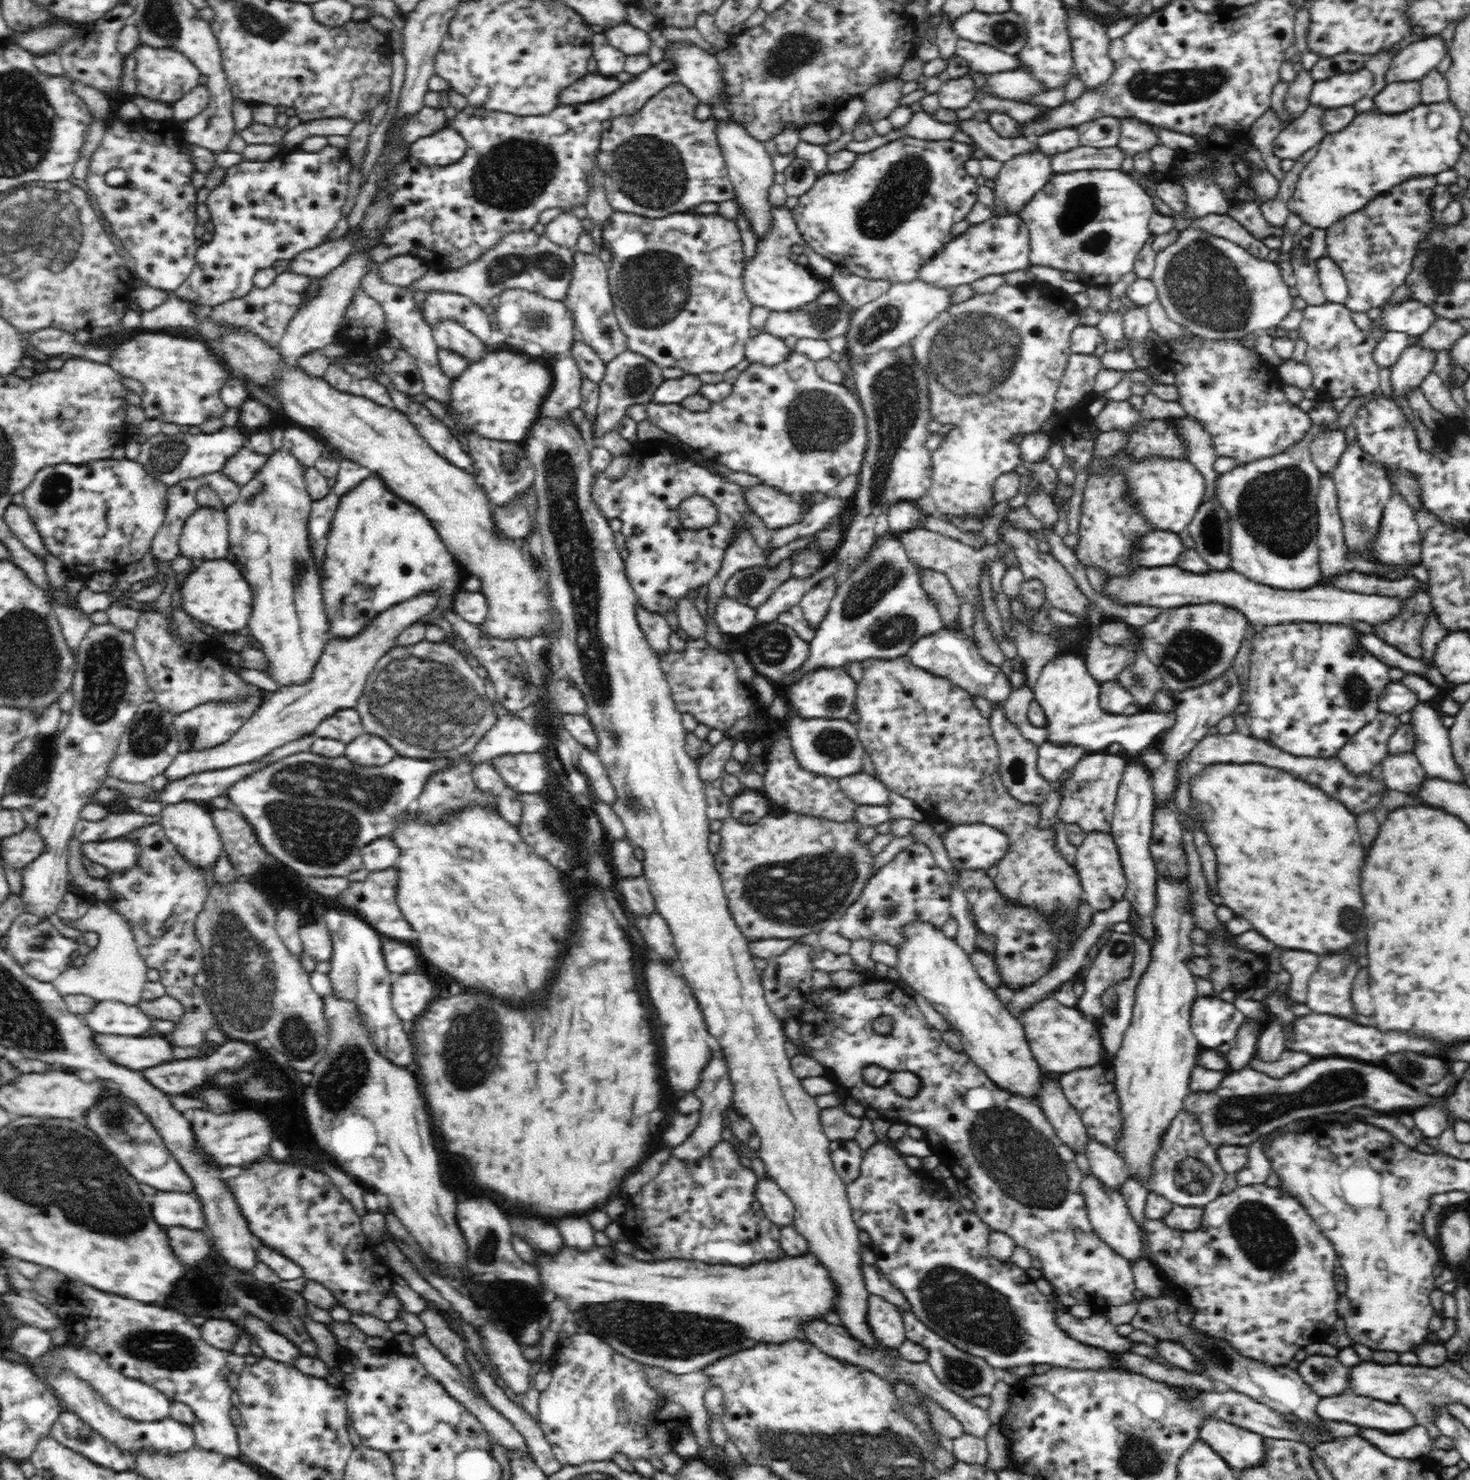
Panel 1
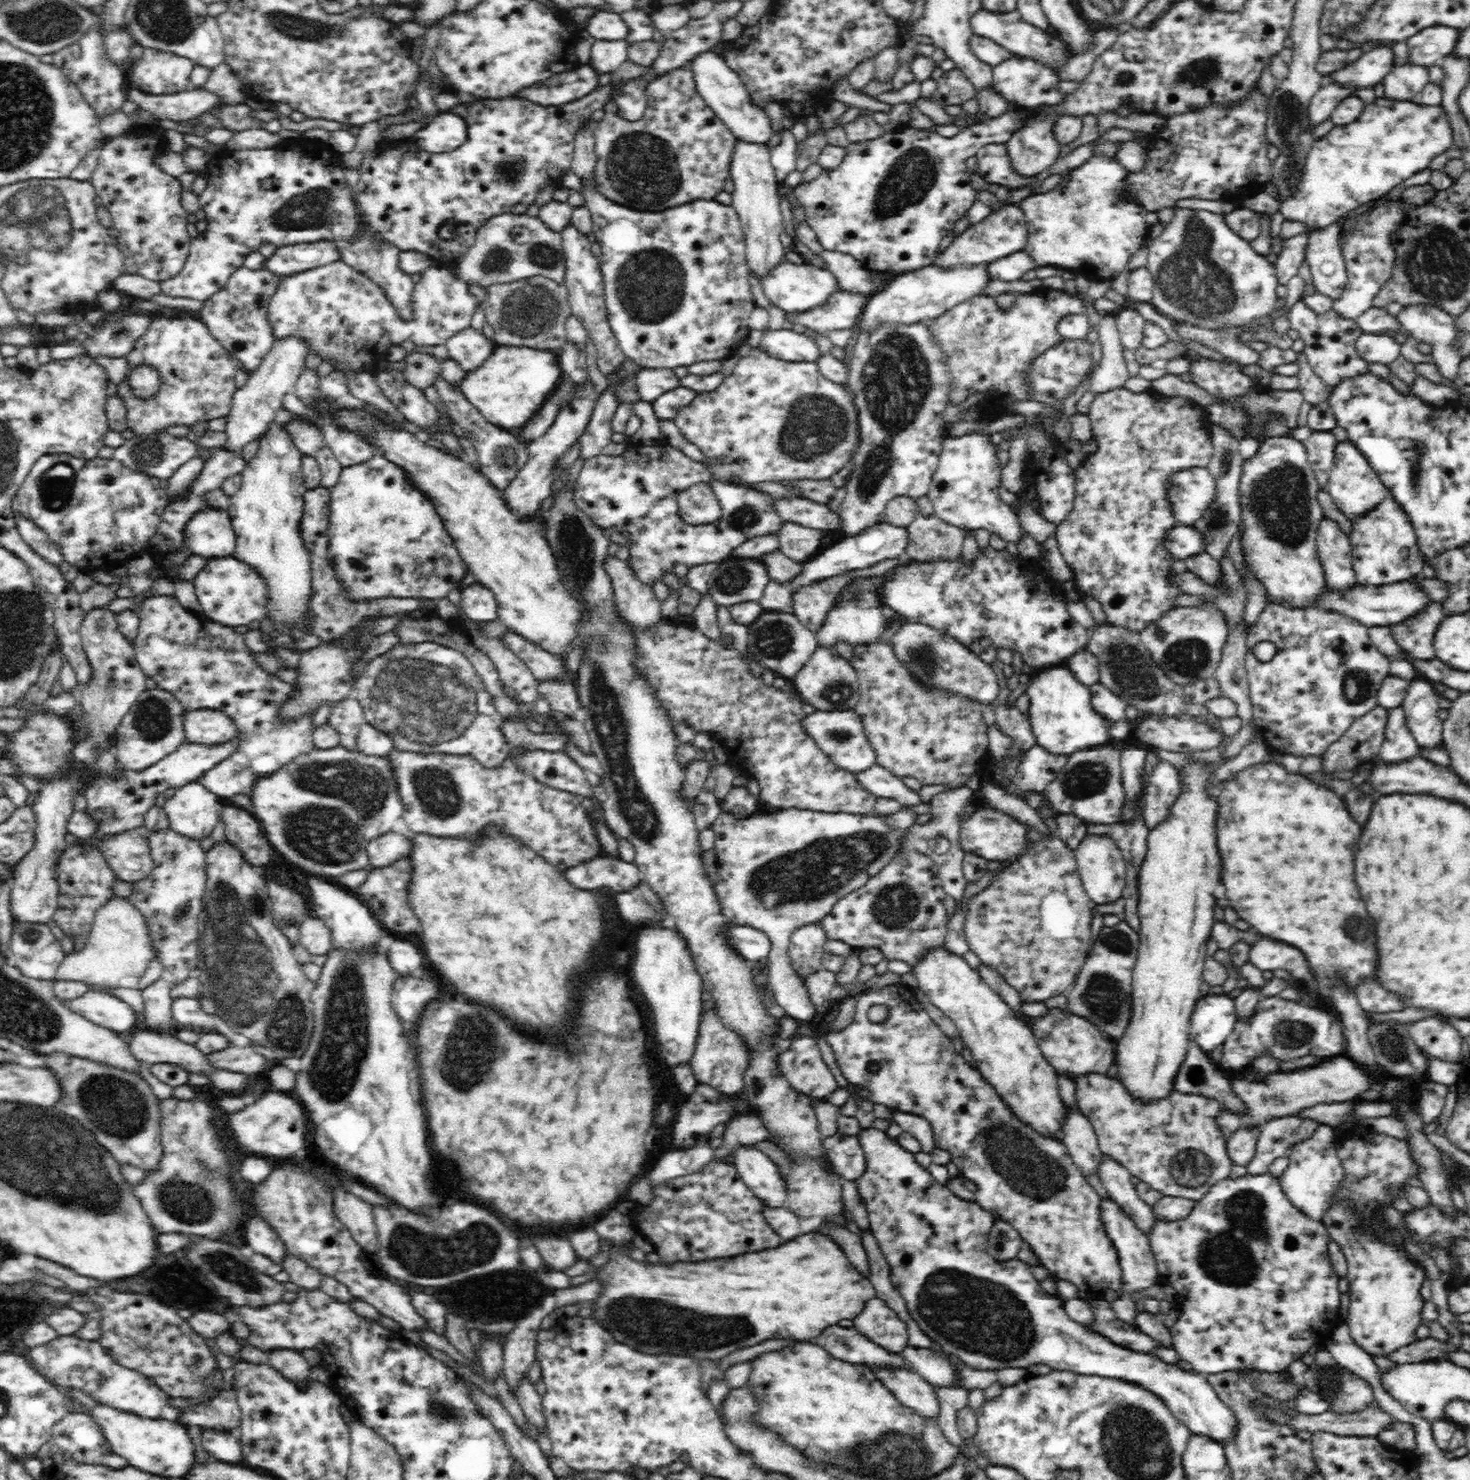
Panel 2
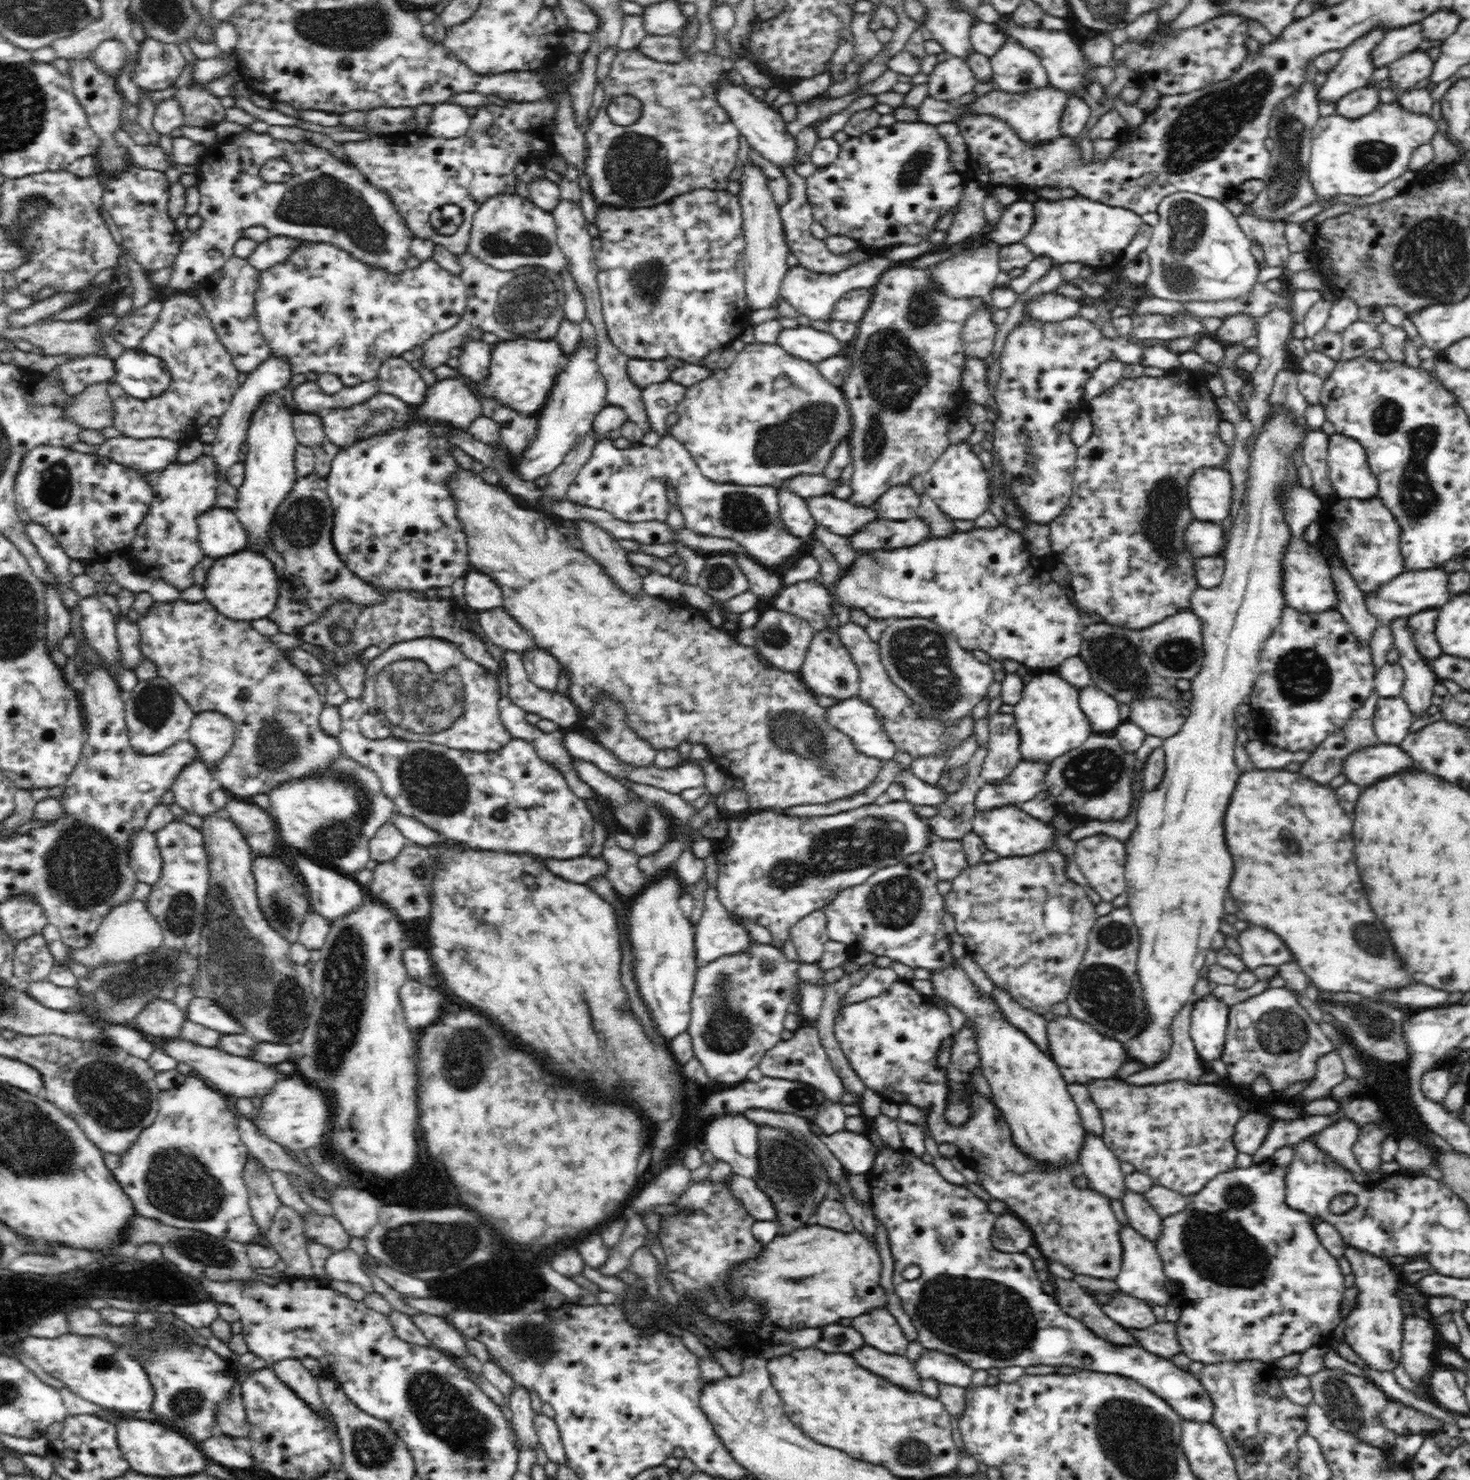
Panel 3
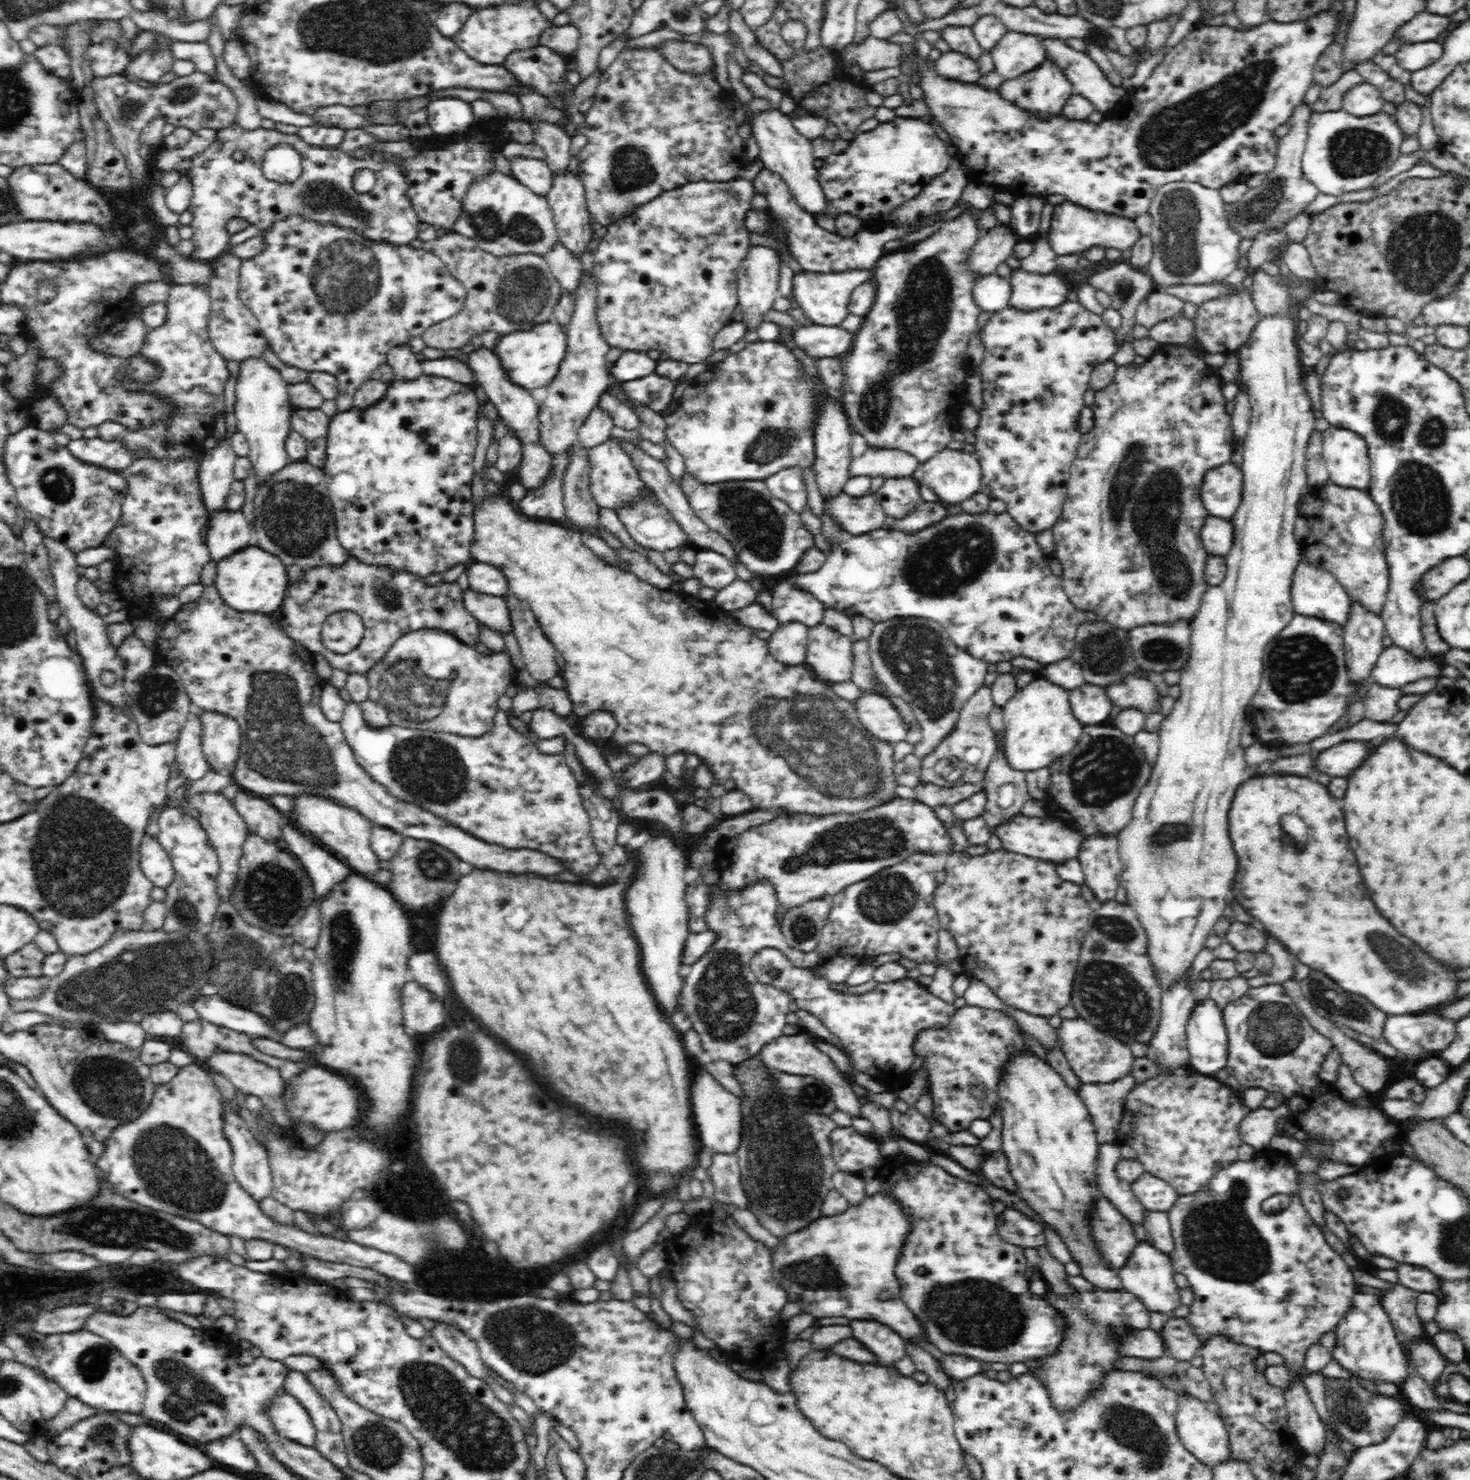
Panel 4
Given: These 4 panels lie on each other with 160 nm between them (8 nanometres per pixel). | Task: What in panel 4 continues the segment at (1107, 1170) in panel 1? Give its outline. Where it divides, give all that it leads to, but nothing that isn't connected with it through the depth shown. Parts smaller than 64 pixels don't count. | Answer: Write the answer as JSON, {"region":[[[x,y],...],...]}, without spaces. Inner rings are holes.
{"region":[[[1147,1211],[1142,1222],[1146,1228],[1147,1242],[1162,1254],[1170,1257],[1176,1248],[1168,1213],[1160,1211]]]}

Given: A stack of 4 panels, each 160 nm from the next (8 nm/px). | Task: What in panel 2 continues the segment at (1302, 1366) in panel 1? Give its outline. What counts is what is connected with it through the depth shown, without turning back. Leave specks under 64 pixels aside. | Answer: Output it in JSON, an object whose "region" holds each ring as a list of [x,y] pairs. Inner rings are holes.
{"region":[[[1320,1348],[1314,1356],[1314,1363],[1307,1366],[1306,1372],[1299,1379],[1308,1385],[1312,1392],[1319,1394],[1325,1402],[1329,1402],[1328,1411],[1354,1413],[1375,1406],[1376,1399],[1370,1383],[1340,1366],[1326,1348]]]}

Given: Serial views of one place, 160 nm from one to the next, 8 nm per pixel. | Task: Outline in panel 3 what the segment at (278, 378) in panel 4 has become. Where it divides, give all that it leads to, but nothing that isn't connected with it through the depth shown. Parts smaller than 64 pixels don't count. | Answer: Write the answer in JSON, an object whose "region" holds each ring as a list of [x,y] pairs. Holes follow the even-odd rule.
{"region":[[[279,391],[265,394],[254,406],[247,426],[247,454],[245,455],[244,482],[238,490],[238,506],[234,511],[249,533],[248,550],[263,553],[263,547],[270,543],[268,533],[278,506],[287,497],[292,483],[298,478],[294,466],[294,451],[297,445],[293,415],[295,411],[286,406]]]}

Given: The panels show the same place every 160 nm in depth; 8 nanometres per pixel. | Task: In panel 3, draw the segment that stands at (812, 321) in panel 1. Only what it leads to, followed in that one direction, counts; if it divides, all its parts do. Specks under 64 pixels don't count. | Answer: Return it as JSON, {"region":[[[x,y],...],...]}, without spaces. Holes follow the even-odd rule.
{"region":[[[873,289],[850,290],[838,302],[833,319],[844,323],[857,324],[866,315],[873,299]]]}

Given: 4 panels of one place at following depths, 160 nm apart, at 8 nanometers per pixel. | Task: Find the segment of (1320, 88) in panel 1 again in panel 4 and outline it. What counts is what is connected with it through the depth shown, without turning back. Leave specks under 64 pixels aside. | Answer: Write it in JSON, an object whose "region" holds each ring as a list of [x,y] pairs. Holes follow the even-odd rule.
{"region":[[[1426,10],[1401,26],[1395,37],[1402,41],[1401,45],[1430,42],[1435,41],[1447,29],[1451,29],[1448,16]]]}

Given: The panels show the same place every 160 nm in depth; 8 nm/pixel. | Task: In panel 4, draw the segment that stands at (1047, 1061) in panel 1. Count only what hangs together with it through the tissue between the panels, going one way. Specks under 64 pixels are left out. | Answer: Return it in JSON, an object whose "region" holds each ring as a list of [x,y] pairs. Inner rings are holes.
{"region":[[[1063,1020],[1057,1030],[1061,1037],[1060,1050],[1083,1084],[1110,1084],[1131,1075],[1135,1057],[1127,1044],[1108,1038],[1084,1020]]]}

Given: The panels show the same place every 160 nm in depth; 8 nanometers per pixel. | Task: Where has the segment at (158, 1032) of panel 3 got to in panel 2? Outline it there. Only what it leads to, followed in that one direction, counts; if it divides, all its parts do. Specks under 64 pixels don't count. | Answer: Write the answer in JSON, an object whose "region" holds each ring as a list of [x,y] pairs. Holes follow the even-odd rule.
{"region":[[[158,979],[142,991],[144,1012],[140,1014],[141,1026],[154,1032],[175,1032],[175,1019],[172,1013],[173,996],[168,981]]]}

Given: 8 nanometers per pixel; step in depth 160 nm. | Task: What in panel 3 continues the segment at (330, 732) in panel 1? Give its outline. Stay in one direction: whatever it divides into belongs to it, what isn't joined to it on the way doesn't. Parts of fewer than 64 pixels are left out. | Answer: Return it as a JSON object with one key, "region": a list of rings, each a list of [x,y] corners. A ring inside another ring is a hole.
{"region":[[[349,698],[339,707],[342,726],[337,737],[345,756],[376,774],[382,793],[393,802],[399,813],[417,818],[450,840],[460,841],[472,848],[520,854],[532,852],[539,857],[550,856],[560,860],[588,854],[594,842],[594,817],[590,809],[584,799],[570,789],[565,774],[537,755],[531,741],[512,737],[510,742],[496,750],[475,751],[394,735],[371,739],[363,735],[359,727],[359,717],[365,712],[363,701]]]}

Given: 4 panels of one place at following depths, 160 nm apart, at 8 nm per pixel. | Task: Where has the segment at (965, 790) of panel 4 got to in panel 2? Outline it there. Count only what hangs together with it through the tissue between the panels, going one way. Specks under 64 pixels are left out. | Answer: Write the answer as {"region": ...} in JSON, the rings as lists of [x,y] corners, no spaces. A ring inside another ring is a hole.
{"region":[[[874,763],[870,768],[859,773],[860,781],[867,790],[870,790],[878,798],[892,798],[900,801],[902,806],[919,806],[925,800],[922,796],[906,786],[902,777],[888,770],[880,763]]]}

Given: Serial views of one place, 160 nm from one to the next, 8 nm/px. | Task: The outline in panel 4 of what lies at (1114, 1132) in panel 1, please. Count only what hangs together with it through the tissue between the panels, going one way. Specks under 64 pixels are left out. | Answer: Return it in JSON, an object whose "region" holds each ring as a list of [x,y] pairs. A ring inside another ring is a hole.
{"region":[[[1199,1073],[1185,1075],[1151,1075],[1144,1084],[1140,1086],[1134,1086],[1133,1089],[1126,1096],[1124,1100],[1124,1106],[1122,1110],[1122,1118],[1120,1120],[1121,1128],[1119,1136],[1117,1137],[1117,1144],[1120,1146],[1126,1144],[1131,1148],[1134,1148],[1136,1152],[1136,1159],[1140,1161],[1145,1168],[1146,1172],[1156,1175],[1158,1178],[1165,1180],[1170,1186],[1173,1186],[1179,1194],[1193,1193],[1200,1190],[1207,1185],[1207,1182],[1218,1172],[1218,1170],[1230,1166],[1232,1161],[1238,1159],[1238,1146],[1243,1144],[1240,1135],[1241,1120],[1248,1114],[1250,1110],[1242,1106],[1242,1102],[1232,1094],[1230,1088],[1226,1088],[1224,1083],[1219,1080],[1214,1080],[1213,1076],[1206,1076]]]}

